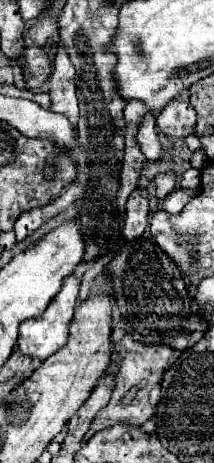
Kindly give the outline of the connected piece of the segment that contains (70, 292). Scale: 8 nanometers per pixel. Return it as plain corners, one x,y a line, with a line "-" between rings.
72,273
68,275
68,279
64,279
62,289
48,305
48,309
36,317
36,319
26,319
20,325
20,337
18,337
18,349
36,359
36,361
44,361
46,357
50,357
52,353
56,353
60,349
60,339
68,337
68,325
74,315
74,307
76,306
78,293
80,291
80,279

